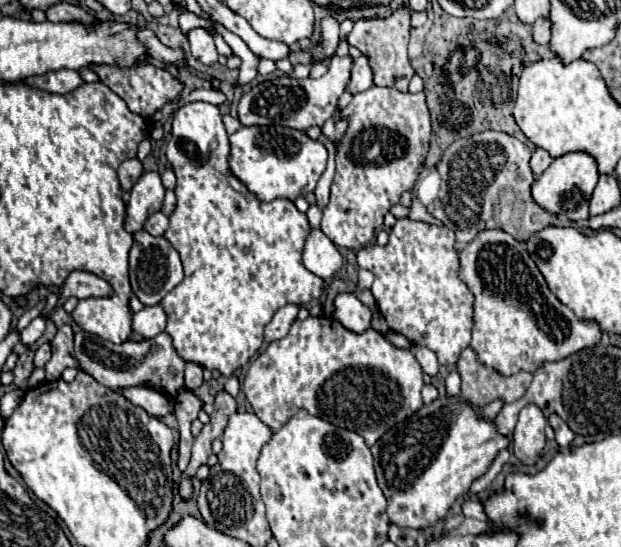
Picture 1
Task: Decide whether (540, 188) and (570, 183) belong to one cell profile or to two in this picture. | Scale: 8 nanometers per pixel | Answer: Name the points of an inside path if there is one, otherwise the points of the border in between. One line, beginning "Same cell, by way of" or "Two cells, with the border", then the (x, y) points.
Same cell, by way of (556, 184)

